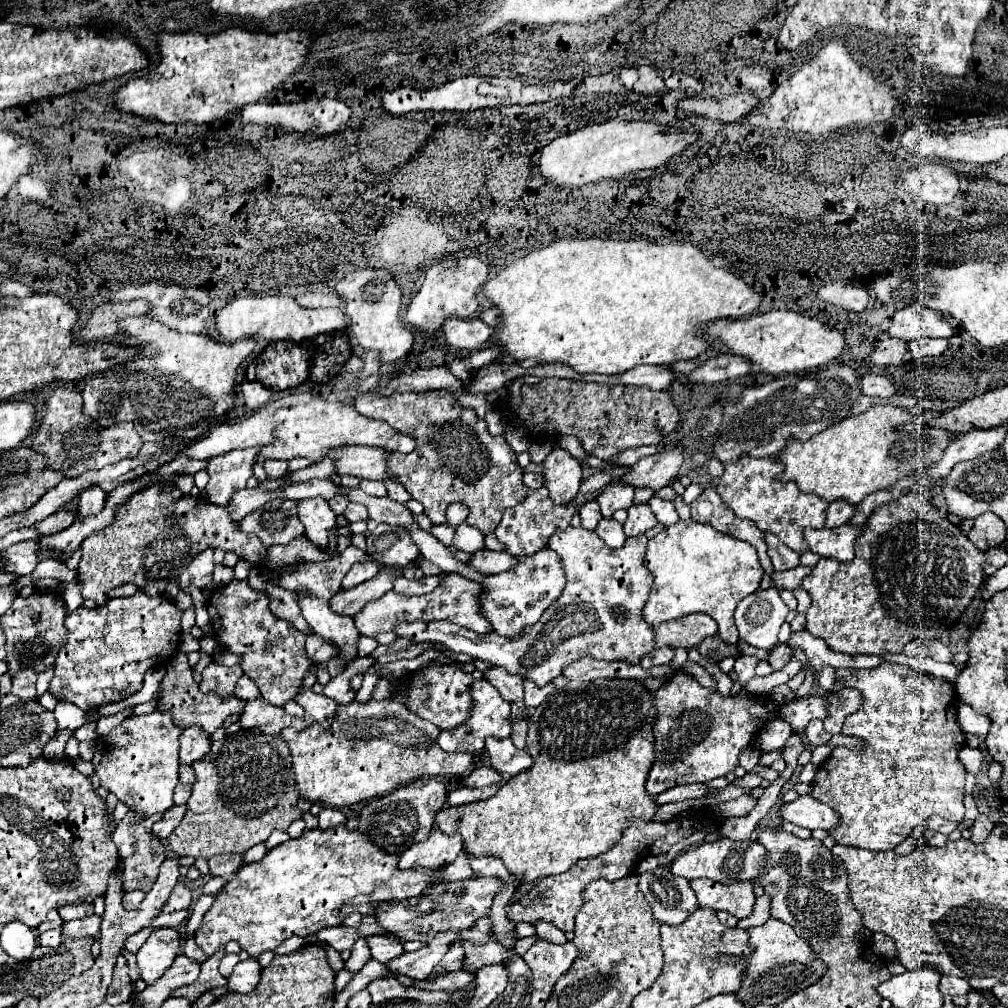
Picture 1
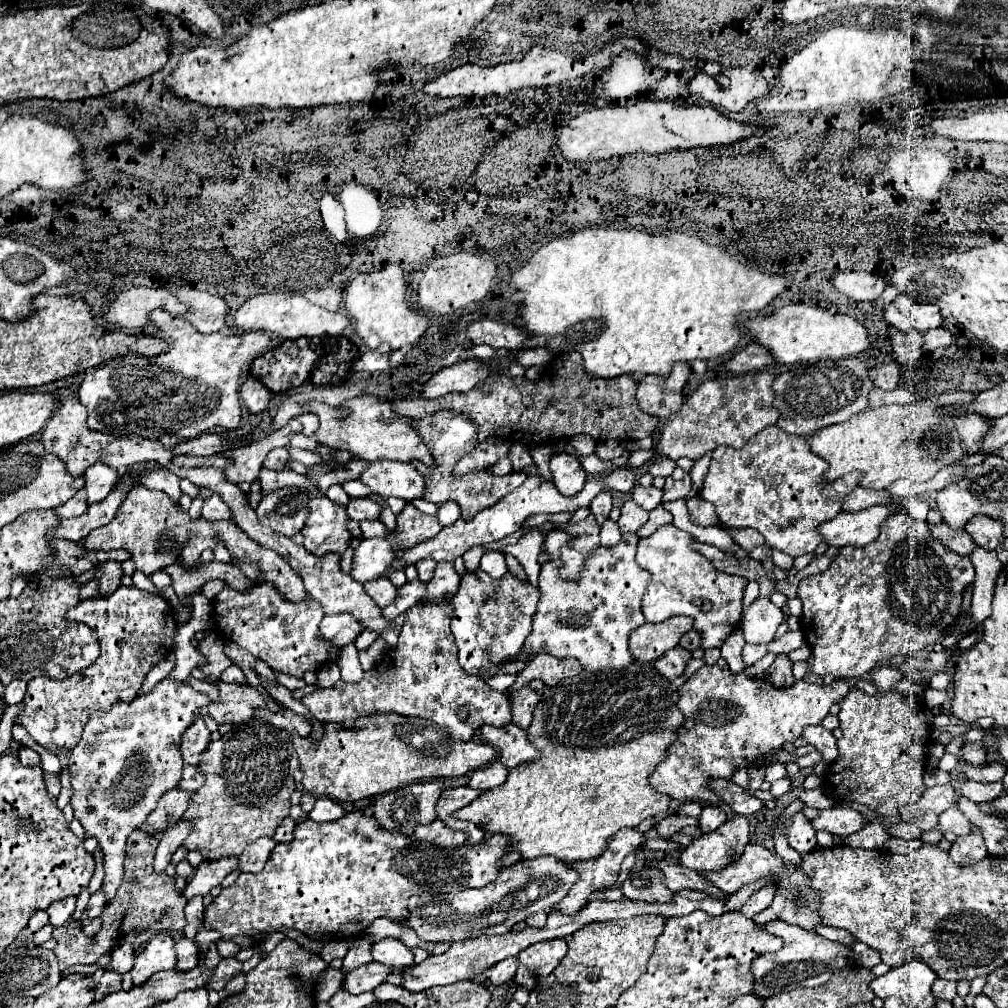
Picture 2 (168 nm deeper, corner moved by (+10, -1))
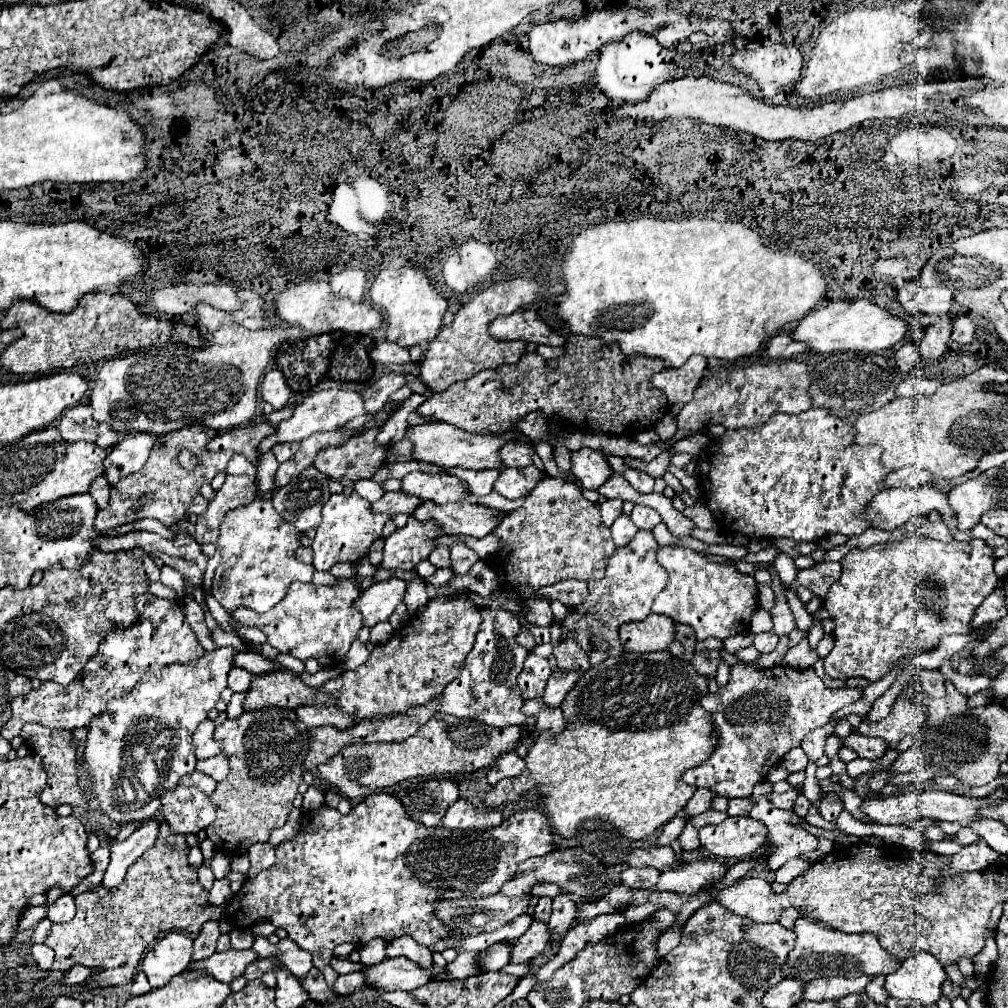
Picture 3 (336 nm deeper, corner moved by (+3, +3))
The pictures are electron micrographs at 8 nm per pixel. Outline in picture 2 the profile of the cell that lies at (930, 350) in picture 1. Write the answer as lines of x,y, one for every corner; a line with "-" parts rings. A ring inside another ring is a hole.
945,328
929,330
923,336
923,348
927,352
933,352
937,348
947,348
947,346
951,346
951,342
953,342
953,334
949,330
945,330

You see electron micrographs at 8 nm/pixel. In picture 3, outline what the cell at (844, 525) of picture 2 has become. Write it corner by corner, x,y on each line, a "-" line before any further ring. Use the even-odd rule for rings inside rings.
926,484
926,486
918,486
918,488
888,488
882,490
880,494
874,496
874,500
868,504
868,520
874,528
882,528
882,530
896,530
900,526
904,526
908,520
916,518
916,516
926,516
930,510
940,512
944,524
948,526
950,534
954,540
966,540
966,532
960,532
956,526
956,512
952,510
952,506
948,504
948,494
942,492
936,484

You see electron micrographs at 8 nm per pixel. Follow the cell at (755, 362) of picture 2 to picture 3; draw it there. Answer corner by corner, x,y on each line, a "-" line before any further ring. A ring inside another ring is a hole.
780,332
768,342
768,356
770,358
794,358
808,352
806,342
798,342
792,338
790,332

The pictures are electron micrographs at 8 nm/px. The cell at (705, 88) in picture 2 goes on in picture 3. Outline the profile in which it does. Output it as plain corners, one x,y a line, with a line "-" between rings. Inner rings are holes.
778,42
778,44
768,44
768,46
762,46
758,50
736,50
734,44
724,44
722,48
726,60
740,72
744,72
746,76
752,76
760,88
762,88
762,94
764,98
774,98
776,94
784,92
794,80
798,80
800,76
800,68
802,68
802,52
800,52
800,46
798,44
784,44
784,42

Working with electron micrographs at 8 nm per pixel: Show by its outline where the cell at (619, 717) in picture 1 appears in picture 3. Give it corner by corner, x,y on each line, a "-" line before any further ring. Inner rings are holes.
666,650
648,654
628,652
604,660
600,666
592,666
582,674
580,682
568,692
560,706
568,722
566,730
556,736
542,732
524,758
526,770
518,778
504,778
496,784
486,794
486,808
520,804
532,788
538,788
542,794
540,804
554,832
564,838
574,838
580,830
580,822
586,818
612,822
618,834
628,840
650,838
660,826
678,816
694,796
696,788
682,782
682,774
712,756
718,744
712,714
700,706
700,698
706,692
708,678
698,674
690,662
674,658

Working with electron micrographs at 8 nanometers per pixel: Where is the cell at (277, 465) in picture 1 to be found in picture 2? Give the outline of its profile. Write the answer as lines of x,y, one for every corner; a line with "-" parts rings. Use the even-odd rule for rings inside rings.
273,448
273,452
267,454
265,462
263,462
263,468
267,470
283,470
289,462
289,452
287,448

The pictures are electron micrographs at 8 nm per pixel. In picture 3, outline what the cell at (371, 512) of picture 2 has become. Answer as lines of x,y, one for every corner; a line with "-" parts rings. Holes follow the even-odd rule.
386,492
378,502
372,504
372,510
374,512
386,512
390,516
398,514
398,512
406,512
406,514
412,514
414,508
420,504
422,498
414,498
410,494
404,494
404,492

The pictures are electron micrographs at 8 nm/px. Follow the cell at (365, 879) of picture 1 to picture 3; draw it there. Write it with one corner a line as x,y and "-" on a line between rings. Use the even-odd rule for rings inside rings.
372,794
356,804
346,816
328,806
304,812
298,834
276,846
274,866
244,882
228,910
228,920
238,928
250,928
258,918
264,918
276,928
284,928
288,938
308,952
334,950
344,942
364,946
372,938
390,942
400,936
412,936
418,944
432,948
436,942
452,936
450,928
434,914
434,906
430,906
432,902
498,894
504,882
510,882
518,874
520,862
540,858
554,850
556,840
552,824
538,808
520,810
510,818
504,818
496,828
448,830
442,826
420,826
420,822
408,818
400,798
392,794
-
506,846
512,846
514,850
506,852

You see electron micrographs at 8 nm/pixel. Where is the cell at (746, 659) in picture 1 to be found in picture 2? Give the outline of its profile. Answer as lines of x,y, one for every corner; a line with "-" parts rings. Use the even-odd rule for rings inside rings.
759,644
743,646
743,662
745,664
753,664
755,660
761,660
765,654
767,654
767,646
759,646

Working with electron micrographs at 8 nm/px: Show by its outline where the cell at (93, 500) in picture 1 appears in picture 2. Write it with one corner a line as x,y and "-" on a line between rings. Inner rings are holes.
97,462
93,466
89,466
89,470
85,472
85,492
87,492
87,504
97,504
101,502
113,488
113,484
117,482
117,470

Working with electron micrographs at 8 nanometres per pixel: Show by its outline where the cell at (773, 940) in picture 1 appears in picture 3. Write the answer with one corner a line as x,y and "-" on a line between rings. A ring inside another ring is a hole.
798,918
794,926
796,934
796,946
788,954
788,960
784,964
784,978
798,978
804,982
812,982
822,976
844,976
844,978
854,978
854,976
888,976
892,974
900,964
902,958
896,958
888,954
878,938
874,934
844,934
844,932
832,932
824,930
816,922
808,918

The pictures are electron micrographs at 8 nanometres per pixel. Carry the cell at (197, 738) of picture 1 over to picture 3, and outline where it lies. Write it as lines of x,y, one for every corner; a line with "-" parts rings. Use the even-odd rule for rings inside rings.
212,720
200,722
200,726
192,734
192,744
196,748
194,754
198,760
210,758
210,756
216,756
222,752
222,742
214,740
214,722

